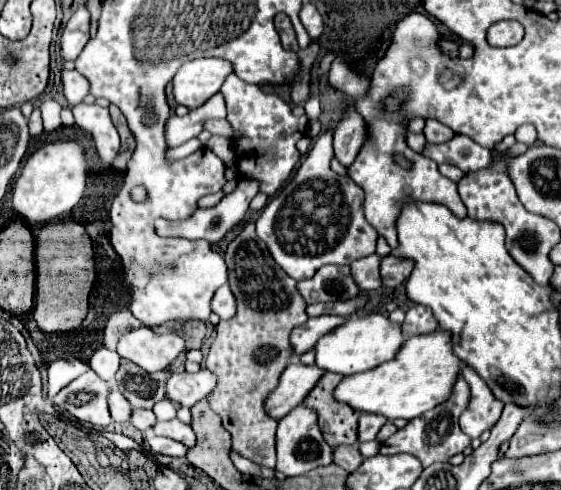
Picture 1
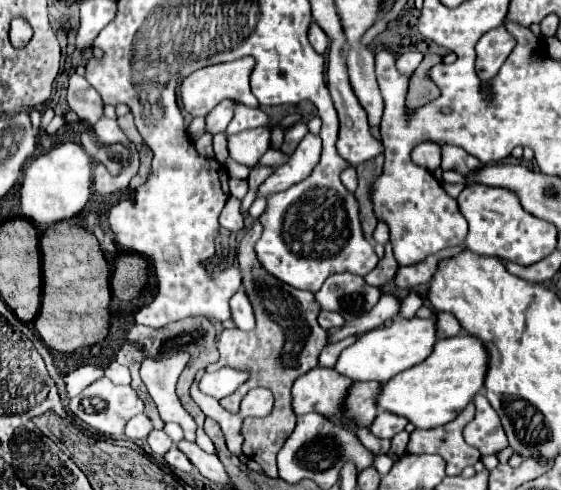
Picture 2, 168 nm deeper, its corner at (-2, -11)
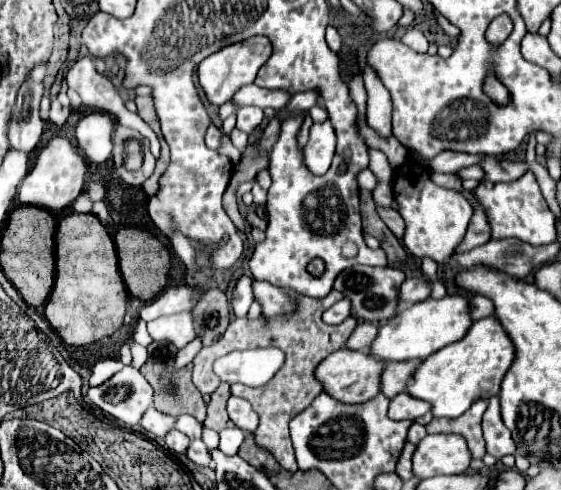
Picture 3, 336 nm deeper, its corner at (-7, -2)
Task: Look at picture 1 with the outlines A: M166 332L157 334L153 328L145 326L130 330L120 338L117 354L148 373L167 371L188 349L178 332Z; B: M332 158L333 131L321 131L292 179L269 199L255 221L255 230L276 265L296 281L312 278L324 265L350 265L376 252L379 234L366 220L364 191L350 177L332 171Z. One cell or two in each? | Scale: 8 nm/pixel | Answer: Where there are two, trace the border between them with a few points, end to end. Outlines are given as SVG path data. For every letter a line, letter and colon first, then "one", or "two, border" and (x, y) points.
A: one
B: one

